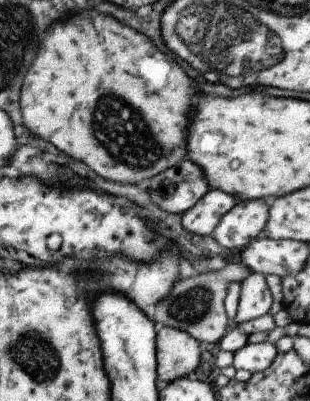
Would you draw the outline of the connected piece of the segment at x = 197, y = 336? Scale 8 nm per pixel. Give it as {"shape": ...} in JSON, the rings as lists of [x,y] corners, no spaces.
{"shape":[[[226,262],[223,268],[215,272],[205,272],[205,274],[185,278],[185,280],[177,280],[171,292],[163,298],[163,304],[155,306],[155,312],[153,312],[155,322],[186,332],[202,346],[207,345],[213,349],[213,342],[217,342],[225,334],[227,326],[228,318],[223,304],[227,294],[227,284],[241,281],[250,274],[249,269],[239,263]]]}

